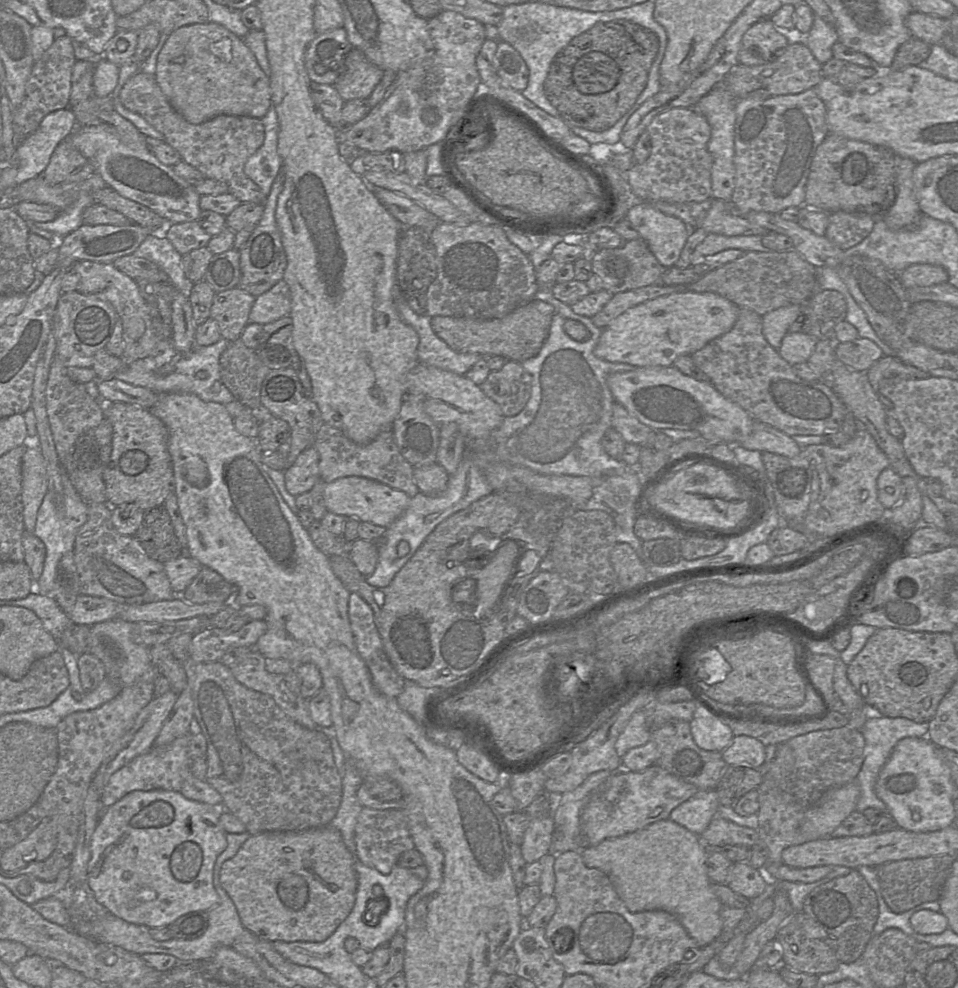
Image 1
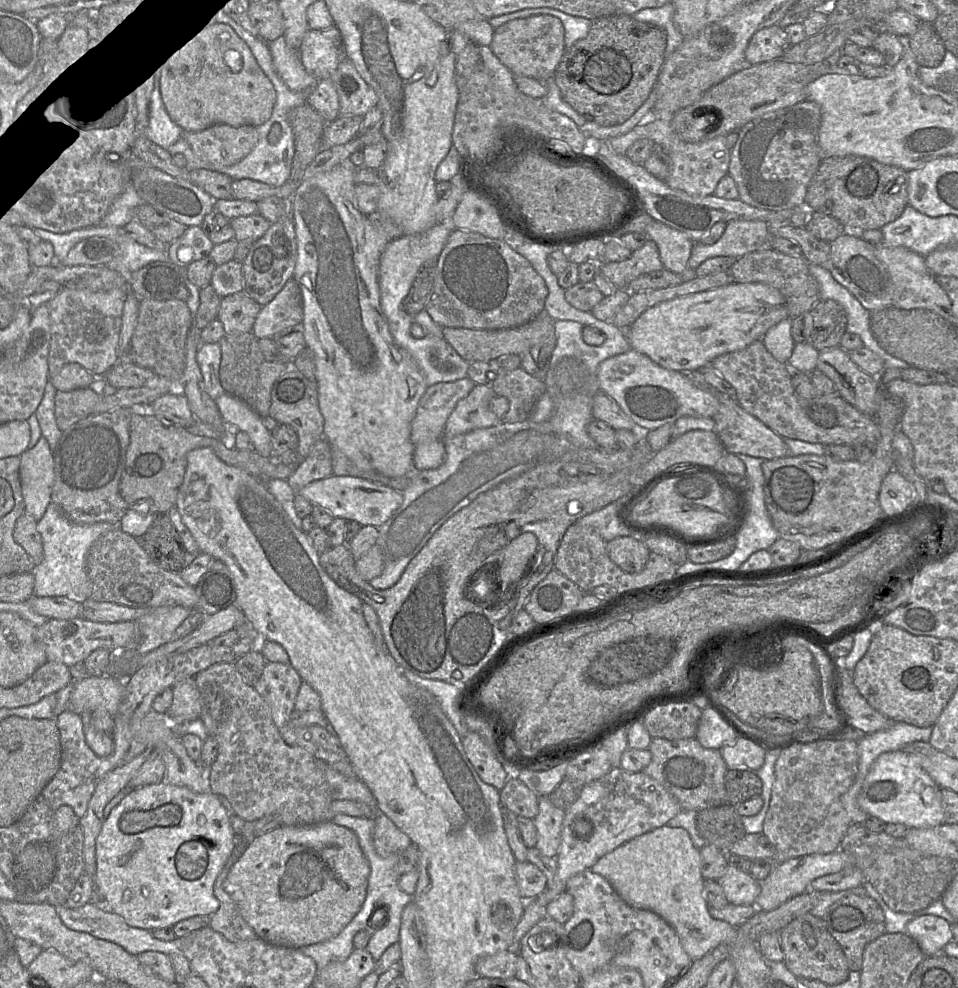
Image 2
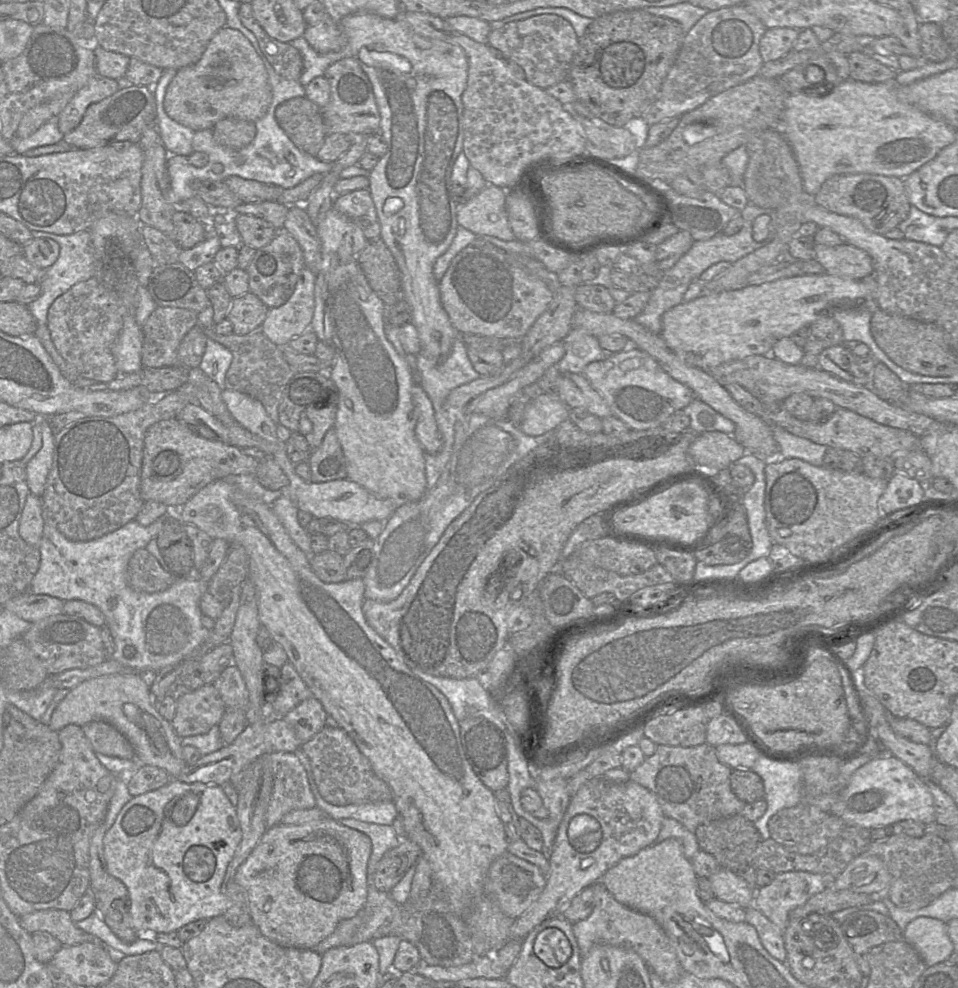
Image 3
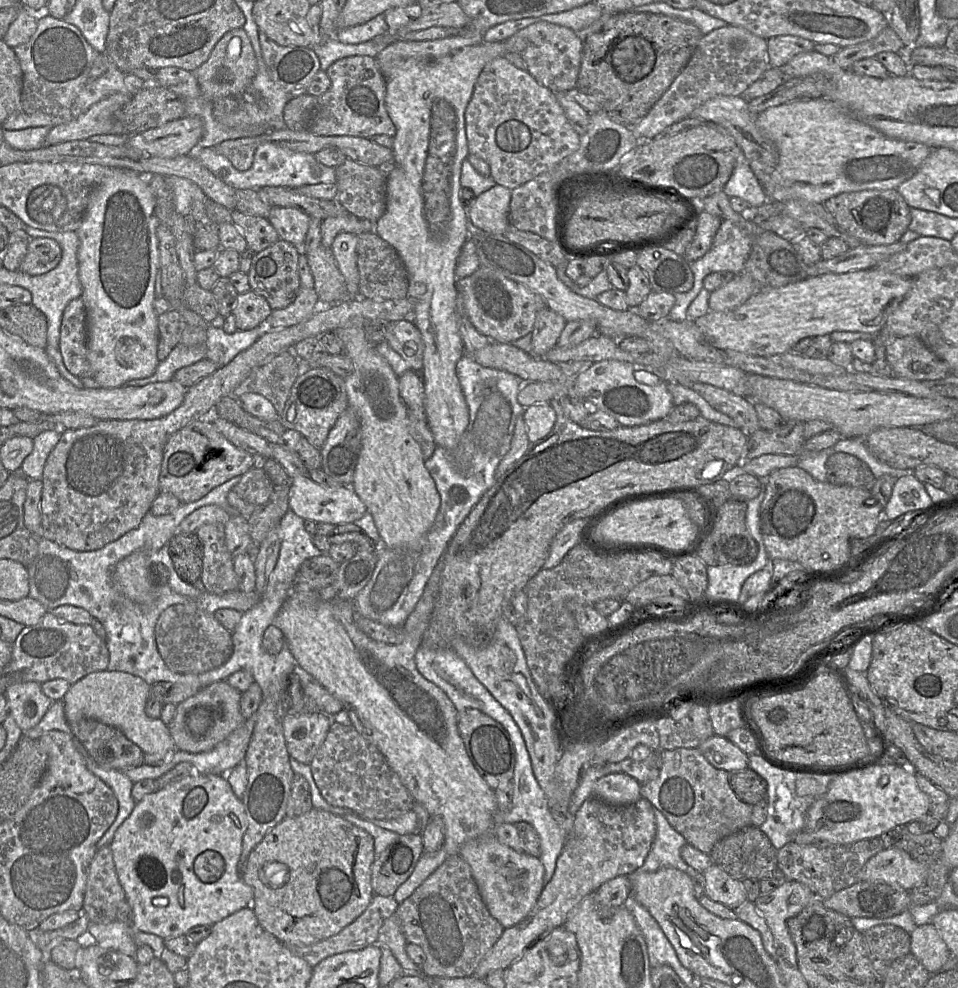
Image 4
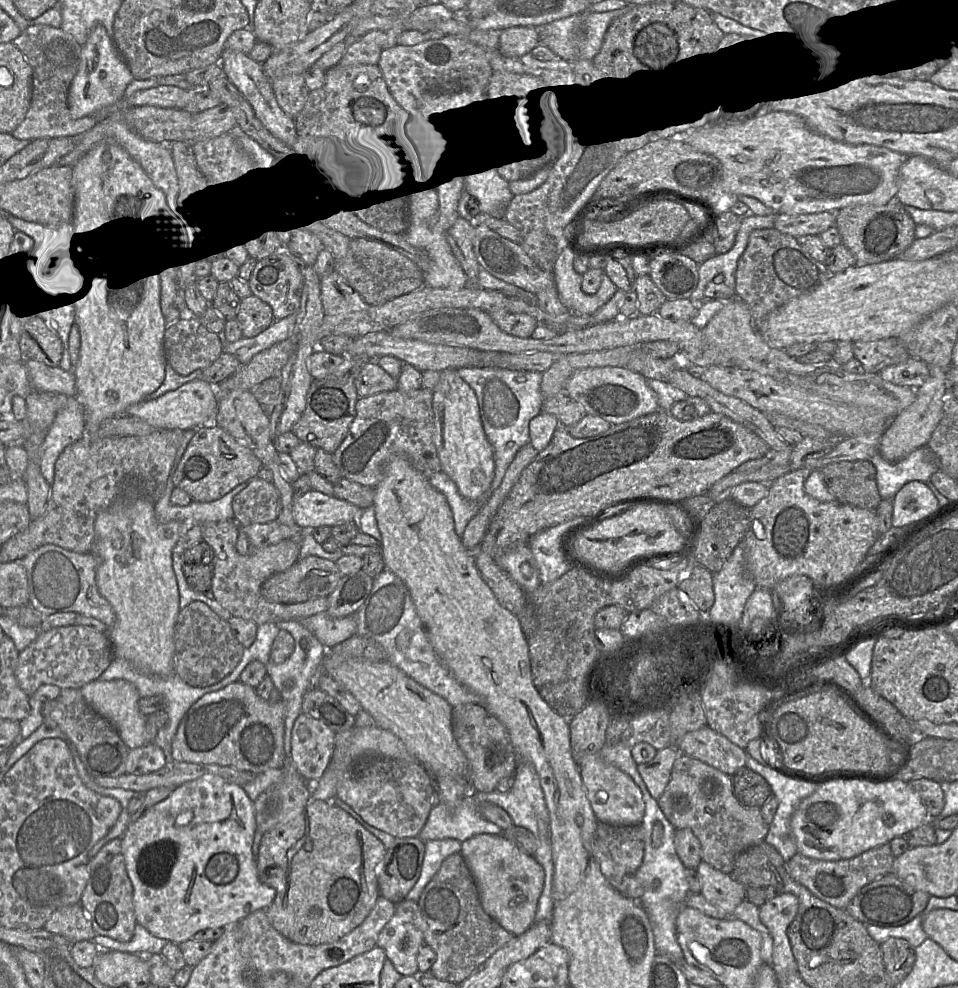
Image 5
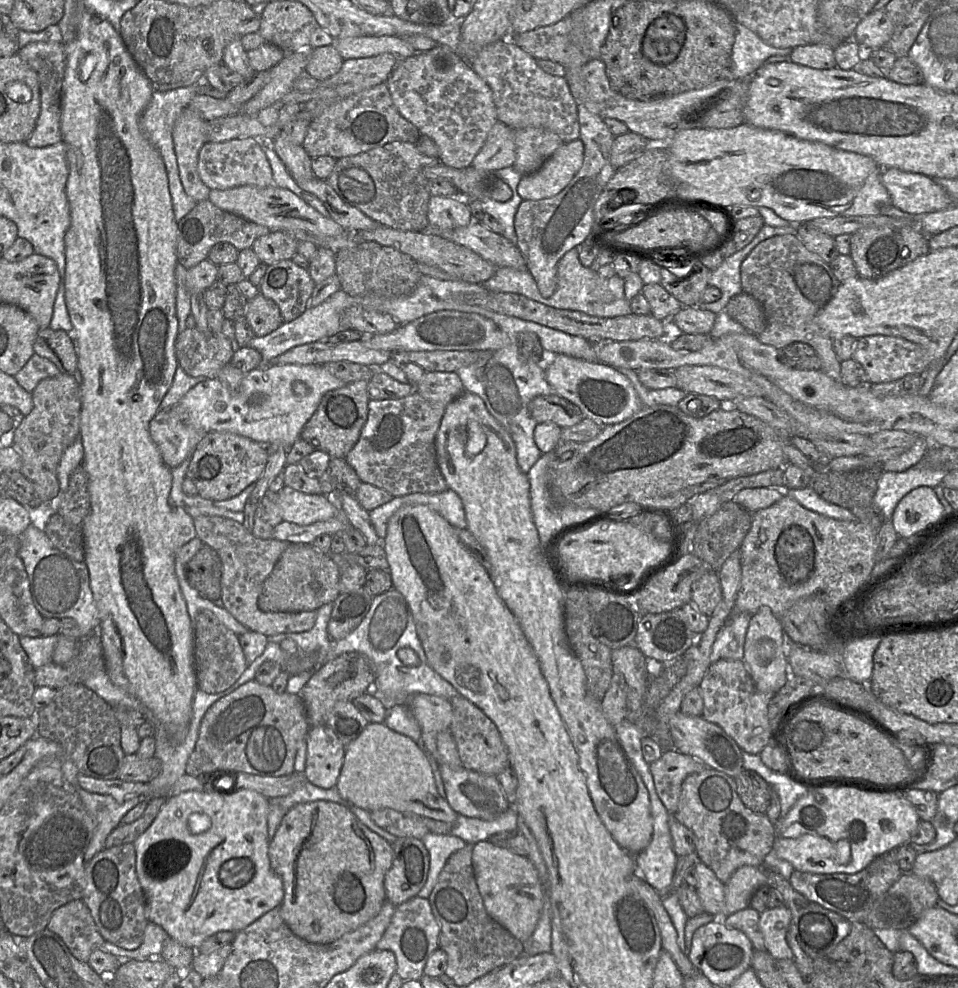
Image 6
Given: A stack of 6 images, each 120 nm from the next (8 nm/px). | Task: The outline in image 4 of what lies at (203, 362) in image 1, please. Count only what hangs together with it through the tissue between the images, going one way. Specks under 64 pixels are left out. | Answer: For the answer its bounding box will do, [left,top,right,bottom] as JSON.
[206,318,273,368]

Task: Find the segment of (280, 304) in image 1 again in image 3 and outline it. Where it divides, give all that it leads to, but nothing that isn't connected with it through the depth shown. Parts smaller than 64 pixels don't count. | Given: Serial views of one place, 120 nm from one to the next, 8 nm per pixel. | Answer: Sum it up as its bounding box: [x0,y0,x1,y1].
[260,266,315,346]

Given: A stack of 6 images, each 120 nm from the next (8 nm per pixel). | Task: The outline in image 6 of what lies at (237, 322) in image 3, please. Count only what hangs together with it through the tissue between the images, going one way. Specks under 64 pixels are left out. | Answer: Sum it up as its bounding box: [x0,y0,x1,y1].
[244,294,284,337]

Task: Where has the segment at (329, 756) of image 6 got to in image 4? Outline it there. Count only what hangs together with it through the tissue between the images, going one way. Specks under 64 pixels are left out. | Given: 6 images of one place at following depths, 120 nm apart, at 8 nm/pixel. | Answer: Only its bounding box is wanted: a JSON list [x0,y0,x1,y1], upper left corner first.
[282,712,331,766]

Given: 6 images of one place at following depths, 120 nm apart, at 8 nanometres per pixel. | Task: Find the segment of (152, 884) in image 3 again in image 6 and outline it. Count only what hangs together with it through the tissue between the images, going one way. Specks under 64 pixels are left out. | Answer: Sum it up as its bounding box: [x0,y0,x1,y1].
[133,784,284,949]

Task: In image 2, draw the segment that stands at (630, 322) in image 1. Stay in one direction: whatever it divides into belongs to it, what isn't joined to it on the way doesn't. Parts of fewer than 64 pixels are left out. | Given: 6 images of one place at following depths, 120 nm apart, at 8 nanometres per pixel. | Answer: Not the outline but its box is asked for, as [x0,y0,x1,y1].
[628,283,787,372]

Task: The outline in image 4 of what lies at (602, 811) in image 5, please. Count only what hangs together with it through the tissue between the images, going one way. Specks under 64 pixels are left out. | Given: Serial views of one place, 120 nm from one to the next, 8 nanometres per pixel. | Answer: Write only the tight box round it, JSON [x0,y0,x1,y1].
[593,773,641,805]

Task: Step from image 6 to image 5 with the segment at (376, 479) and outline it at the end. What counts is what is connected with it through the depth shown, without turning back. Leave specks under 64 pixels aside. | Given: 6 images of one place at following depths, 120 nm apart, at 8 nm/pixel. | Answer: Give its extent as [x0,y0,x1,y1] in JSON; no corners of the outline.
[332,389,441,487]

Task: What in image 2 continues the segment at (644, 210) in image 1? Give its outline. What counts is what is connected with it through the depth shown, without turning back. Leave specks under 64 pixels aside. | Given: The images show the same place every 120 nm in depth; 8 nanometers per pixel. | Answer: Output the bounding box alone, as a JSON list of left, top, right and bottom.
[645,219,694,275]

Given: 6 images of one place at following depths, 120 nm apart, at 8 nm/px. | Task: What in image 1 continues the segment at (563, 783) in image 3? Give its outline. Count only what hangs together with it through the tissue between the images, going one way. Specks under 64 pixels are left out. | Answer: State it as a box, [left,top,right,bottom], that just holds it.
[520,816,555,864]

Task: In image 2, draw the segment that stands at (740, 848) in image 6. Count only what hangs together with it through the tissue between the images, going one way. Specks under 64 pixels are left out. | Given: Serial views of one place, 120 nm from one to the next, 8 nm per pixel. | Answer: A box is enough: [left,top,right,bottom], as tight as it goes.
[642,738,728,811]

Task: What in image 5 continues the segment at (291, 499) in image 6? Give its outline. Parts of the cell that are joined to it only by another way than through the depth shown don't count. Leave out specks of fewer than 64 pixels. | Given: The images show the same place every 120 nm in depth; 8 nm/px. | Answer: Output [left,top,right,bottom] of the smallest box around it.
[294,489,362,529]

